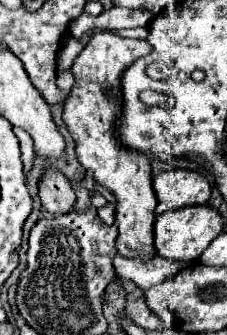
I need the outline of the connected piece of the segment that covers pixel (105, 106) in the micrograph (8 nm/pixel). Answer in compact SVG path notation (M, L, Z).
M94 31L82 53L74 59L70 73L74 75L74 87L64 103L64 123L76 143L78 161L94 179L108 187L116 195L116 225L118 255L128 259L152 259L156 249L152 247L152 223L156 219L156 193L152 191L150 159L140 153L126 151L114 137L114 115L120 113L120 75L128 63L144 57L152 51L148 41L124 39L112 31Z

